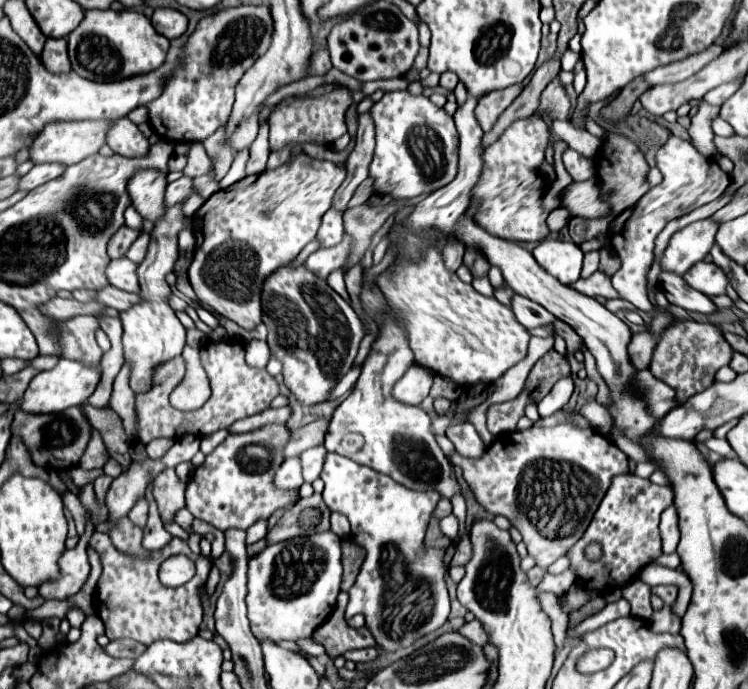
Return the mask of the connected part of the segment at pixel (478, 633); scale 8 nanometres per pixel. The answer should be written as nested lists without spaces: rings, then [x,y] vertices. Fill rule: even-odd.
[[[478,619],[466,623],[466,625],[460,629],[460,633],[466,635],[470,641],[474,641],[474,643],[478,643],[478,645],[486,645],[486,643],[488,643],[488,633],[486,633],[484,625],[482,625]]]

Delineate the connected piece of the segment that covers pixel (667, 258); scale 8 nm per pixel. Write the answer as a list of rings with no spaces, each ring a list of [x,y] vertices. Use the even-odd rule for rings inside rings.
[[[710,217],[676,231],[664,251],[662,271],[674,271],[678,275],[684,275],[694,263],[702,261],[714,245],[714,235],[718,227],[720,223]]]

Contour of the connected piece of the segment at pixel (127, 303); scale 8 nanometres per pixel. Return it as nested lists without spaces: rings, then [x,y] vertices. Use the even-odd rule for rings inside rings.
[[[108,285],[108,287],[104,287],[104,289],[98,291],[98,301],[104,303],[104,305],[108,305],[108,307],[114,307],[118,311],[124,311],[124,309],[130,309],[132,305],[140,303],[140,297],[138,297],[138,293],[120,291],[120,289]]]

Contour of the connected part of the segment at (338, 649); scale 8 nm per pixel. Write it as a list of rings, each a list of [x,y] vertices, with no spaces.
[[[338,609],[332,613],[332,617],[328,617],[328,621],[324,621],[324,625],[320,625],[320,629],[316,629],[316,633],[312,633],[312,639],[324,647],[330,659],[336,659],[352,649],[366,649],[376,645],[368,629],[348,627]]]

